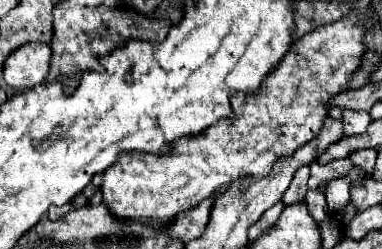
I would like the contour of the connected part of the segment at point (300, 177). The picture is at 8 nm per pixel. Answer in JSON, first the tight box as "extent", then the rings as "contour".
{"extent":[283,165,309,205],"contour":[[[309,165],[301,167],[301,169],[295,173],[295,177],[293,177],[287,193],[285,193],[285,199],[283,199],[285,205],[291,205],[293,201],[303,201],[303,199],[305,199],[307,179],[309,179]]]}

